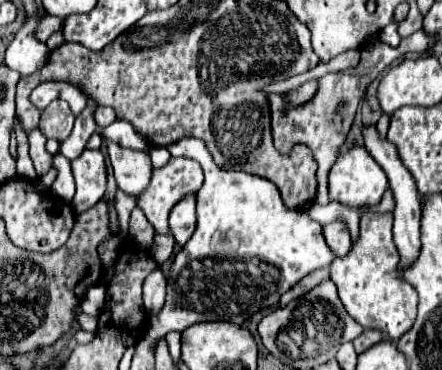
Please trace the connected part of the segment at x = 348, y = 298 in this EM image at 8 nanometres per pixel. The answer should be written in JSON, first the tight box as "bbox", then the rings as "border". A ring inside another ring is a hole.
{"bbox":[331,212,417,340],"border":[[[361,212],[359,238],[353,242],[347,260],[331,262],[331,280],[337,286],[337,294],[349,312],[349,316],[365,328],[385,332],[391,340],[403,336],[415,322],[417,316],[417,294],[405,282],[399,280],[397,270],[397,248],[393,244],[393,214]]]}

